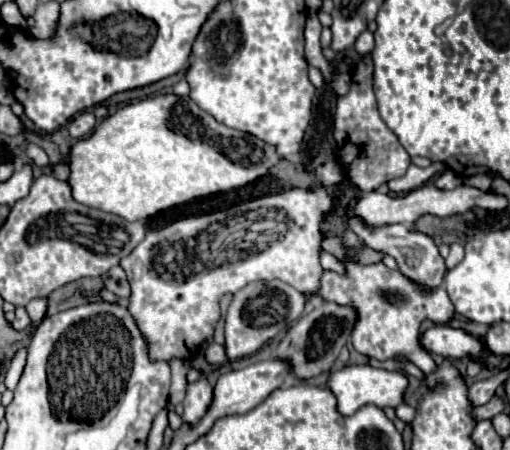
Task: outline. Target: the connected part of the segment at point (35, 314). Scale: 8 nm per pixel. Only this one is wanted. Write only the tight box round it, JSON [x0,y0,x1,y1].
[27,296,47,336]

